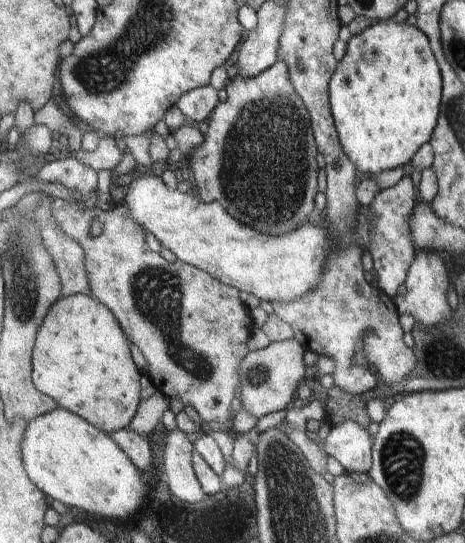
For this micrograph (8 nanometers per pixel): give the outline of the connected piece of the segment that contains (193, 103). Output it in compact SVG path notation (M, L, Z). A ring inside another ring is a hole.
M209 85L195 88L179 97L176 107L197 125L210 119L210 115L219 103L217 90Z

